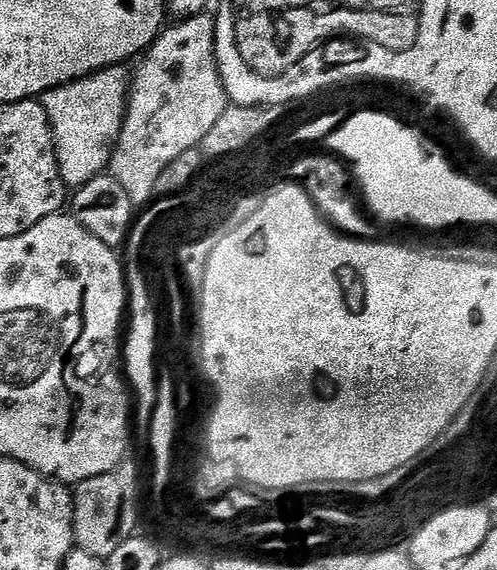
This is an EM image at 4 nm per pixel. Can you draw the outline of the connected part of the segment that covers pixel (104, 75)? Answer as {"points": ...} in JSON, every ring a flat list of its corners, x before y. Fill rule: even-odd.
{"points":[[102,68,82,80,72,80,45,93,43,103,53,129,53,144,57,147,57,161,63,182,73,190,82,188,91,178,108,169,114,144,124,126,126,99,129,95,130,77,126,69]]}

